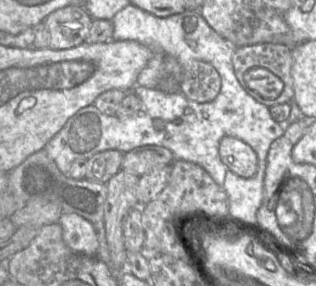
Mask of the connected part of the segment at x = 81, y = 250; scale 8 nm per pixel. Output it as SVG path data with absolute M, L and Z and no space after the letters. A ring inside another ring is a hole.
M63 213L57 223L62 228L63 241L72 251L89 257L96 256L98 252L98 240L91 222L75 213Z

